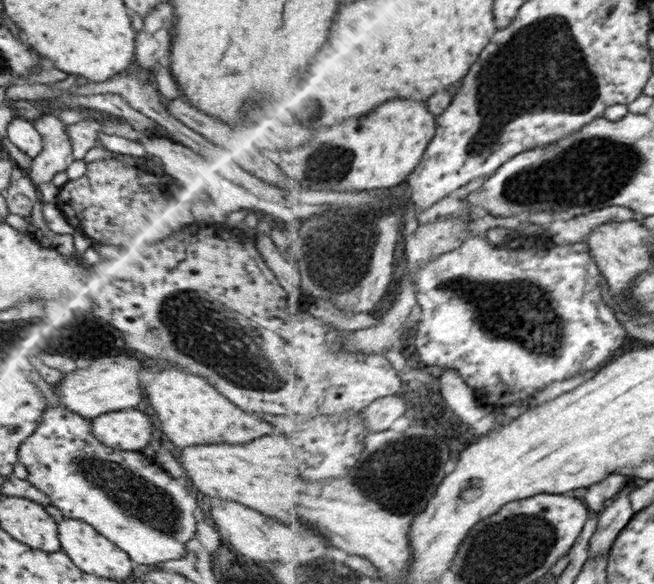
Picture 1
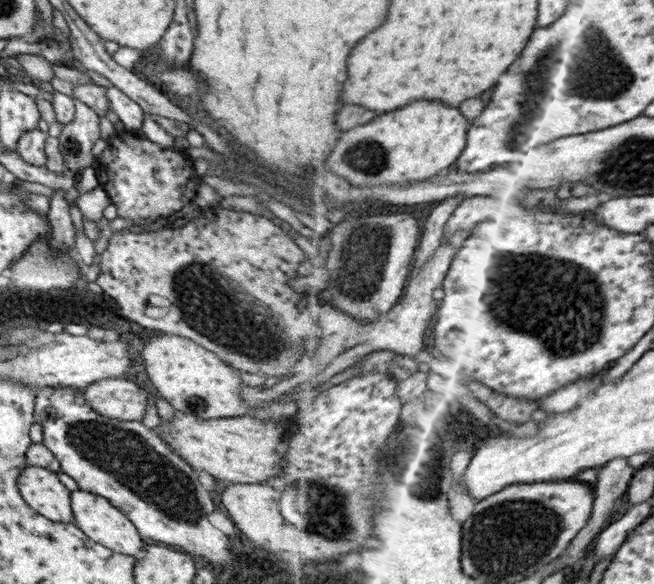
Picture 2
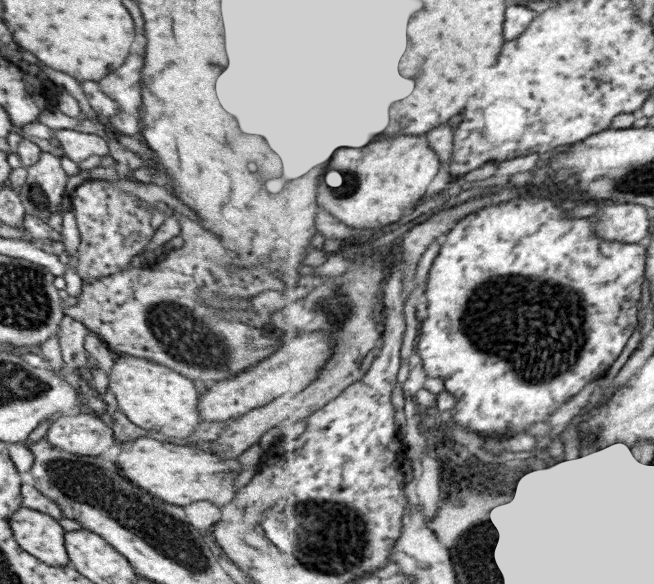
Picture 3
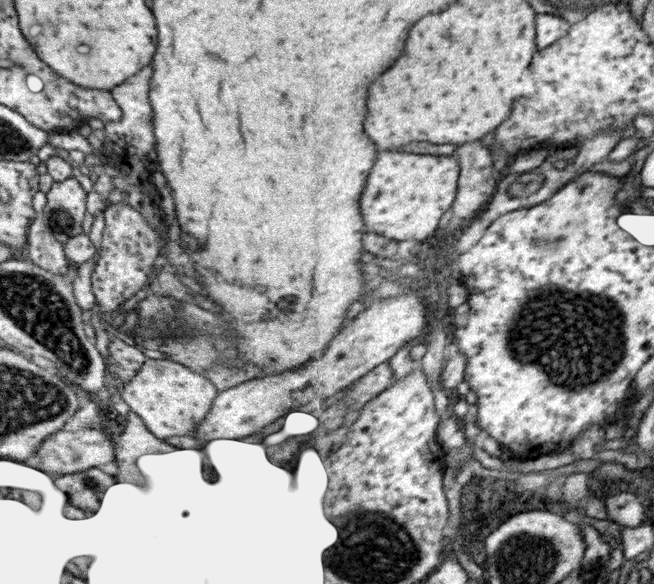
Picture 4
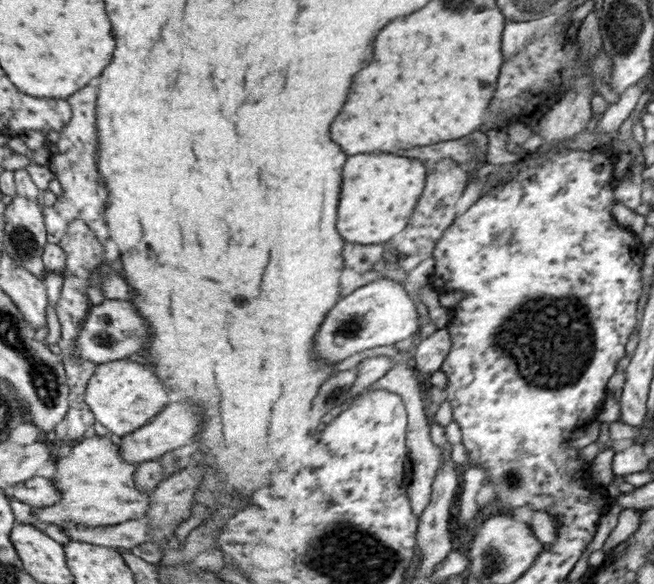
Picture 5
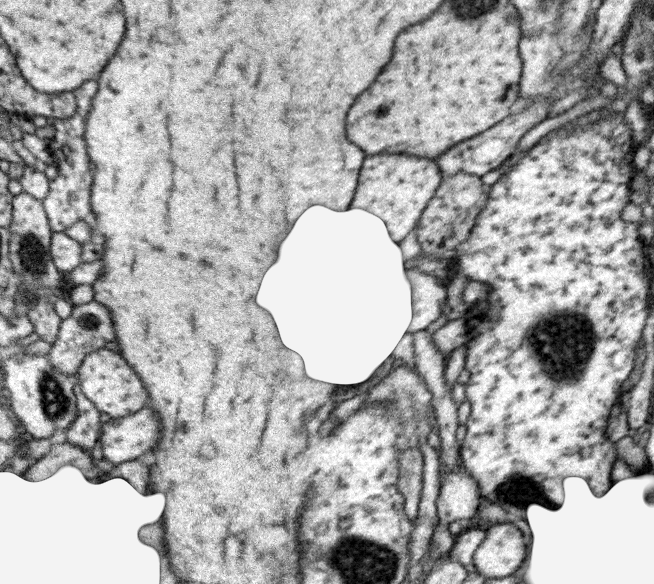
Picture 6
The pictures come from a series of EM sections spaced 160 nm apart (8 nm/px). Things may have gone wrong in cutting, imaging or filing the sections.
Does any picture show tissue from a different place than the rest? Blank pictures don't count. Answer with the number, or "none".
none

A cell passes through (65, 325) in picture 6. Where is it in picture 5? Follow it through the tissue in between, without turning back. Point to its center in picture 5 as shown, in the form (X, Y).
(111, 331)

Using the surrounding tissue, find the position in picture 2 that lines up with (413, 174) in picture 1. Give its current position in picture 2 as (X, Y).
(441, 161)

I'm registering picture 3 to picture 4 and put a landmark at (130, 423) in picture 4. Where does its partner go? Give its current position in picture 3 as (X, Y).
(101, 414)

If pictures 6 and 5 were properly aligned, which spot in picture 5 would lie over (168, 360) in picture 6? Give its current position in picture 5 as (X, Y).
(163, 370)

